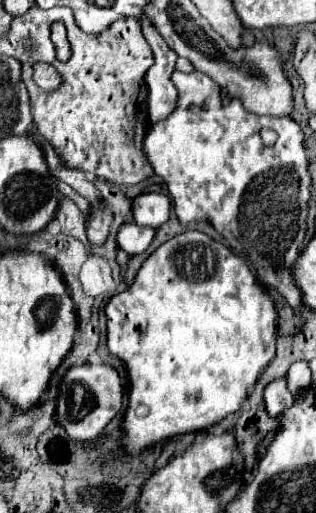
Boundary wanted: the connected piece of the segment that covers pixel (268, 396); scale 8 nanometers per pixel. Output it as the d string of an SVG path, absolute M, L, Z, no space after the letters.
M277 378L273 380L267 388L265 388L265 408L267 408L267 414L271 414L271 418L279 416L285 408L291 408L293 406L293 396L291 392L287 390L287 382L285 378Z

